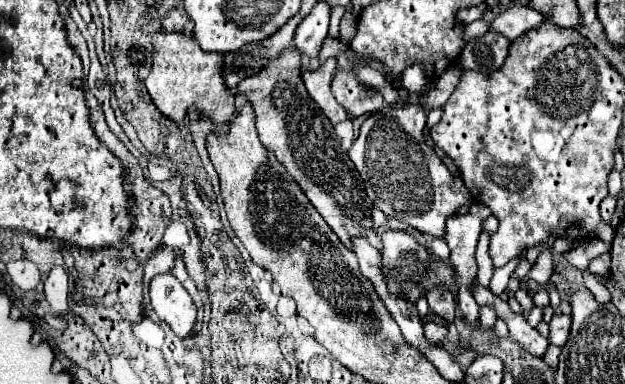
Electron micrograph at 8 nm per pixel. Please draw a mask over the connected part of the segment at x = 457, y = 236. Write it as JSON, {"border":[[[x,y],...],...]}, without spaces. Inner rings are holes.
{"border":[[[473,203],[469,213],[467,215],[453,215],[451,219],[447,219],[447,235],[445,235],[445,241],[451,249],[451,265],[453,265],[453,271],[455,271],[455,277],[457,277],[457,287],[459,287],[459,307],[463,311],[463,317],[471,323],[471,325],[477,325],[479,321],[479,305],[471,293],[473,289],[473,283],[477,279],[477,263],[475,263],[475,249],[477,249],[477,239],[479,239],[479,233],[481,233],[481,223],[483,219],[487,219],[491,213],[489,207],[485,207],[483,203]]]}

